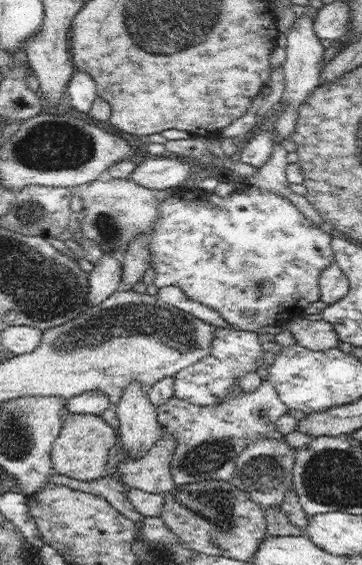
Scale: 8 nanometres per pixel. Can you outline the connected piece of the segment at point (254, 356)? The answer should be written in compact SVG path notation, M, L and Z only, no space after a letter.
M215 328L211 340L211 352L192 366L183 368L174 375L174 395L195 405L221 405L229 393L243 379L243 375L257 371L259 361L269 359L267 351L259 342L257 332Z

